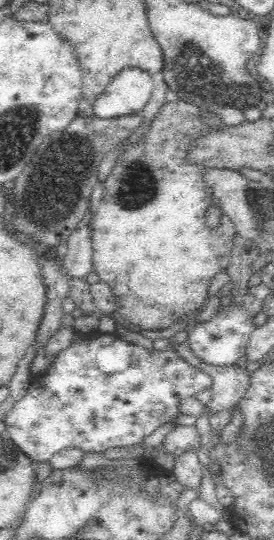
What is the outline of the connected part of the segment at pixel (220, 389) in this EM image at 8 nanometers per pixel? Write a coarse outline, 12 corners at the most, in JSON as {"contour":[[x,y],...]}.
{"contour":[[172,341],[186,361],[212,375],[204,410],[233,407],[250,388],[244,366],[203,362],[187,344]]}

